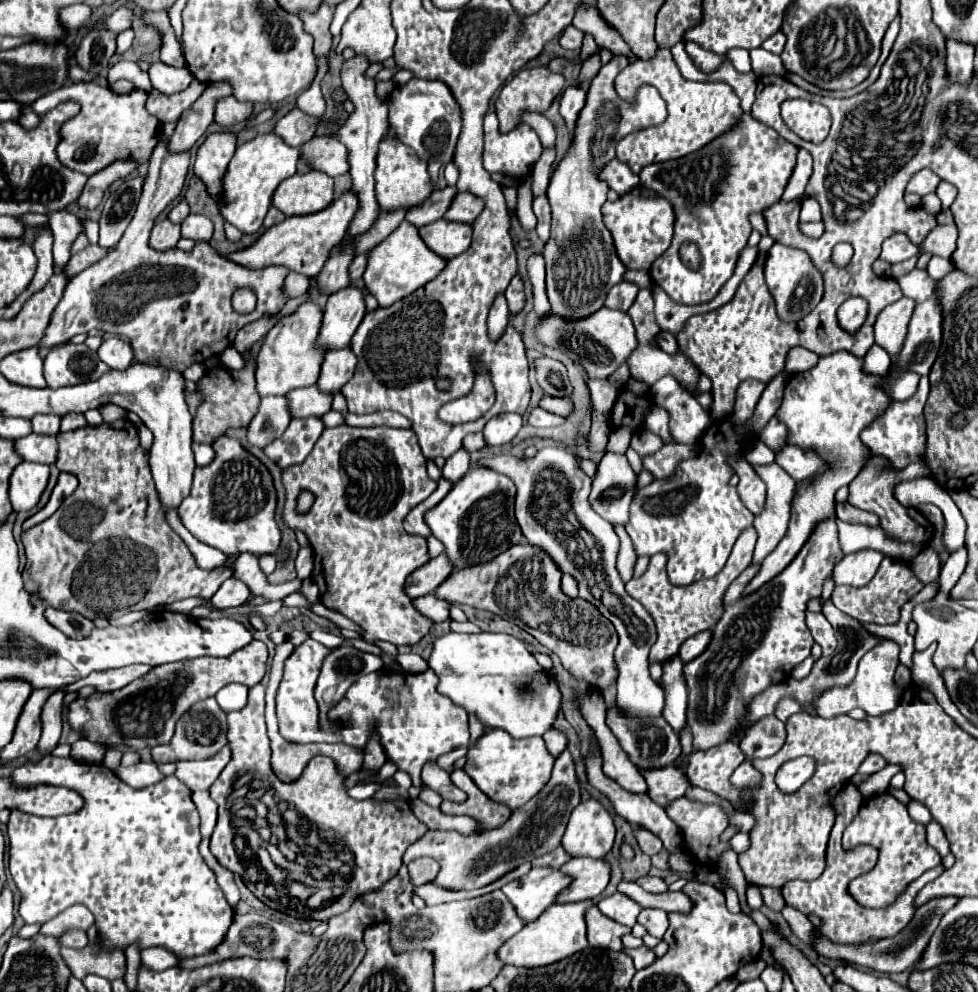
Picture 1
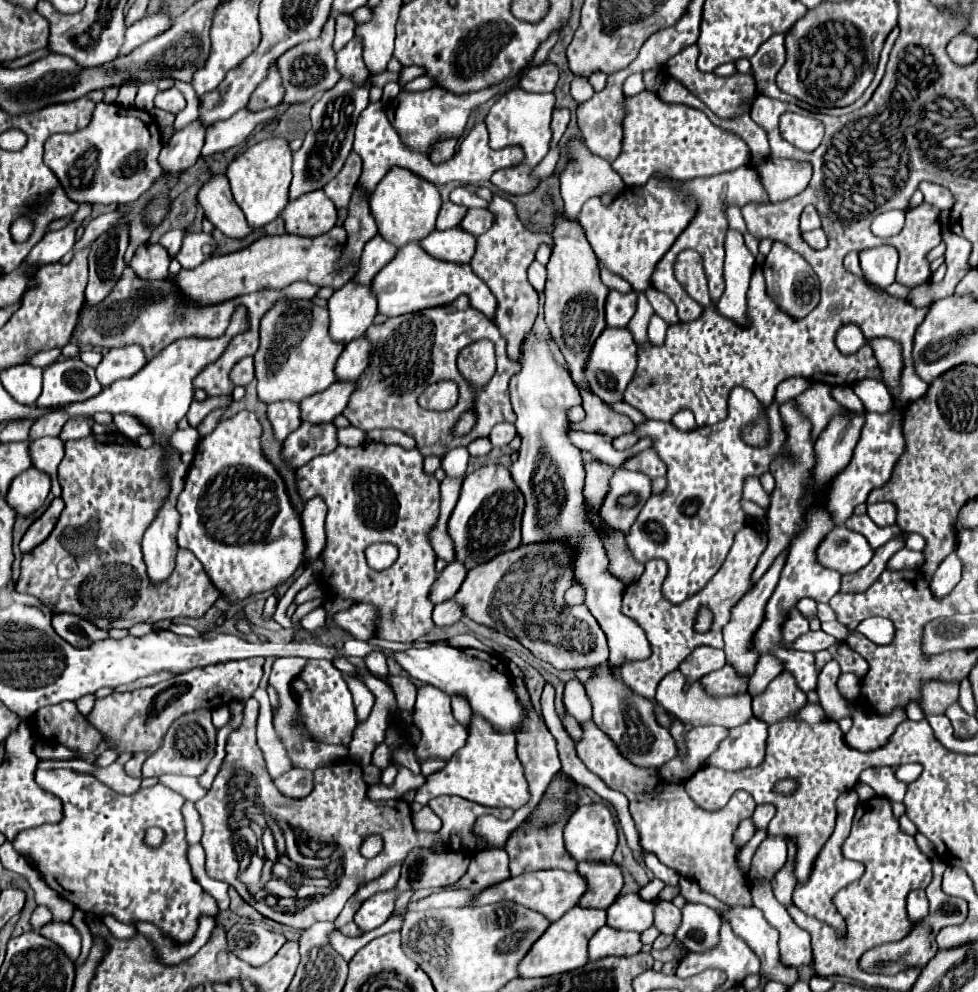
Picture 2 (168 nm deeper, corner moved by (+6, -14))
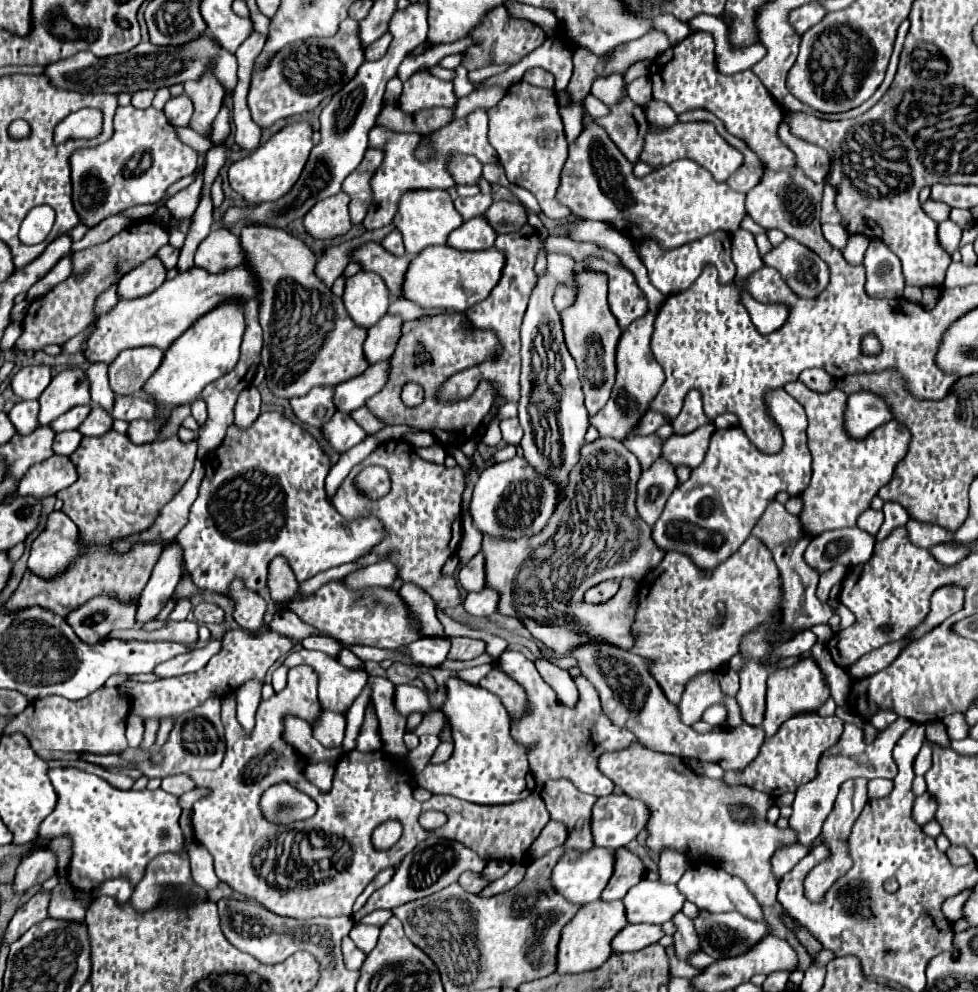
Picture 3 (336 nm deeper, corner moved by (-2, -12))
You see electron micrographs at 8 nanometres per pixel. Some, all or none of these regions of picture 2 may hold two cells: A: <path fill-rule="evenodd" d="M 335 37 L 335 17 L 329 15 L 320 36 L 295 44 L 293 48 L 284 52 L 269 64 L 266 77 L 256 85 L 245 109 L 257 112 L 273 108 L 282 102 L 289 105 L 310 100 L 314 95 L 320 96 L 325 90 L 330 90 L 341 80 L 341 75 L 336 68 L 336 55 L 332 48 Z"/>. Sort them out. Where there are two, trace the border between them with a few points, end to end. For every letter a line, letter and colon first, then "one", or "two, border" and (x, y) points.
A: two, border (278, 60), (276, 63), (284, 89), (283, 101)

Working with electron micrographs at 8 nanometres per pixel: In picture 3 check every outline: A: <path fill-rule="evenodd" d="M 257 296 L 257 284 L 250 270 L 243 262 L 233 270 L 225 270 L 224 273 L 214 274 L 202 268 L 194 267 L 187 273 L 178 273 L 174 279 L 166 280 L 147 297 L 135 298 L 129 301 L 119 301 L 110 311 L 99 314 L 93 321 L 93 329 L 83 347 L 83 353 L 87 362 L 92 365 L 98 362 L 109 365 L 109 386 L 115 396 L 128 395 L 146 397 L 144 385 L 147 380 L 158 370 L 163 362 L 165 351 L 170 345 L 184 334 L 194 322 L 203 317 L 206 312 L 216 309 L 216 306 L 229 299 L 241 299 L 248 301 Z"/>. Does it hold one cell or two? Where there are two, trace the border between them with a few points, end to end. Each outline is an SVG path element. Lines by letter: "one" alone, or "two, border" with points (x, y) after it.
A: two, border (164, 351), (150, 345), (127, 348), (109, 365)

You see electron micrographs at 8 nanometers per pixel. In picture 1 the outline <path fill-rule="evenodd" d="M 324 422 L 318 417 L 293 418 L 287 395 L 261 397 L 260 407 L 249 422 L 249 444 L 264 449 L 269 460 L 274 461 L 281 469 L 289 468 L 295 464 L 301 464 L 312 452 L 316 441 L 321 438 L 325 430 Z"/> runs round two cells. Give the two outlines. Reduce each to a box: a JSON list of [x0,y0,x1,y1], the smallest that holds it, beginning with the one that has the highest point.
[[247,395,292,449],[264,417,324,469]]

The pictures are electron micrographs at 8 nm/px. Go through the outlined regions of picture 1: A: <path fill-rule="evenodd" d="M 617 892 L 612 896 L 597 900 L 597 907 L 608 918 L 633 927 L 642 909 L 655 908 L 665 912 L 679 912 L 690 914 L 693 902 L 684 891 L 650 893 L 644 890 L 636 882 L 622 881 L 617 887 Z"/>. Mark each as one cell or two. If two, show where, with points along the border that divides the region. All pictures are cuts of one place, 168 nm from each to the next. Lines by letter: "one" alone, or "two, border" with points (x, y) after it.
A: two, border (618, 891), (629, 895), (643, 907)

